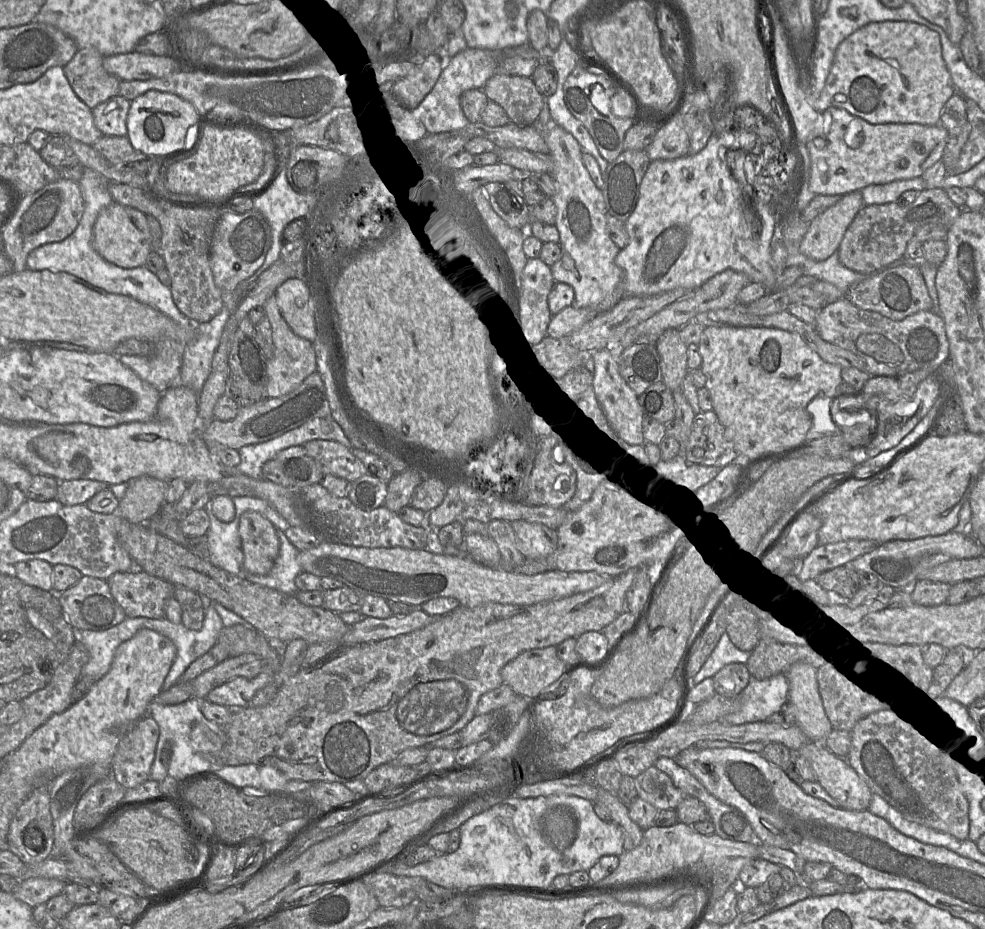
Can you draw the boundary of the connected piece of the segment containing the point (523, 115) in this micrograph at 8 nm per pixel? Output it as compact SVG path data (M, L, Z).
M494 74L482 88L488 100L498 104L509 121L527 126L536 123L544 102L531 77Z

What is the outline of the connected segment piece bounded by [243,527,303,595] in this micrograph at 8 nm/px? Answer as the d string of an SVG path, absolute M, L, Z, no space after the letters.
M275 527L280 550L274 566L266 575L251 574L243 570L243 577L252 583L275 589L287 595L296 595L295 578L303 572L299 563L300 551L286 537L285 532Z

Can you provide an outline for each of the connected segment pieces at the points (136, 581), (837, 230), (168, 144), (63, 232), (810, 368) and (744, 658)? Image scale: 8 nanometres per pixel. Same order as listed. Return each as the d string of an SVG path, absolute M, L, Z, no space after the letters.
M143 570L116 572L108 580L112 596L122 607L128 618L164 618L167 601L174 596L175 585Z
M860 190L849 192L810 224L799 251L816 261L823 261L838 251L843 236L864 206Z
M150 90L131 101L127 117L127 136L136 151L155 158L167 158L187 147L191 129L199 112L195 106L176 94Z
M61 178L34 194L18 200L17 207L2 230L4 252L13 263L13 272L27 269L27 257L34 249L61 242L76 229L84 209L84 200L78 182Z
M709 326L703 331L698 343L701 356L700 370L706 378L705 388L708 390L712 401L712 411L716 414L719 422L724 428L725 437L733 444L738 454L734 464L739 464L744 469L750 470L754 465L765 460L777 460L801 447L806 446L805 442L833 435L839 431L839 426L833 421L831 416L831 404L838 396L838 387L843 382L841 377L841 367L823 361L797 333L768 328L768 327L733 327L733 326Z
M725 632L704 665L698 673L691 678L691 683L698 684L706 678L713 677L719 670L728 664L746 664L750 657L750 653L750 651L737 648L732 642L729 634Z

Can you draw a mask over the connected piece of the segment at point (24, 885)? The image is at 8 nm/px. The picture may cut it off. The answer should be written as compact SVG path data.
M29 877L20 881L18 888L12 894L32 908L46 904L52 897L62 894L67 885L58 879L41 877Z

